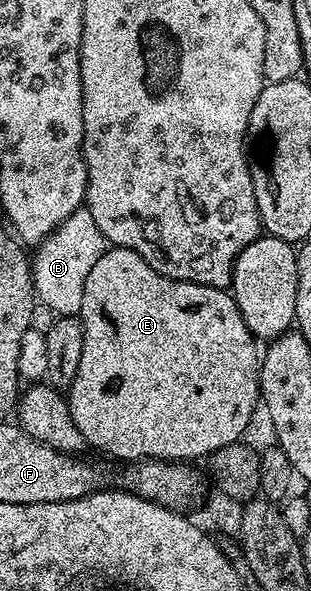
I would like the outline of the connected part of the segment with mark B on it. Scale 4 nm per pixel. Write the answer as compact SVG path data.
M85 209L72 212L49 237L37 244L35 251L38 252L33 252L32 270L37 302L55 311L55 316L77 316L84 301L84 281L88 281L89 271L107 250L104 233L100 233L92 213Z

